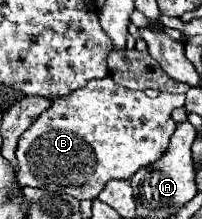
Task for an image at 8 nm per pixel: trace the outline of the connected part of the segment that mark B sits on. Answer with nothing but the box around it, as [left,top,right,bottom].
[18,77,184,199]

